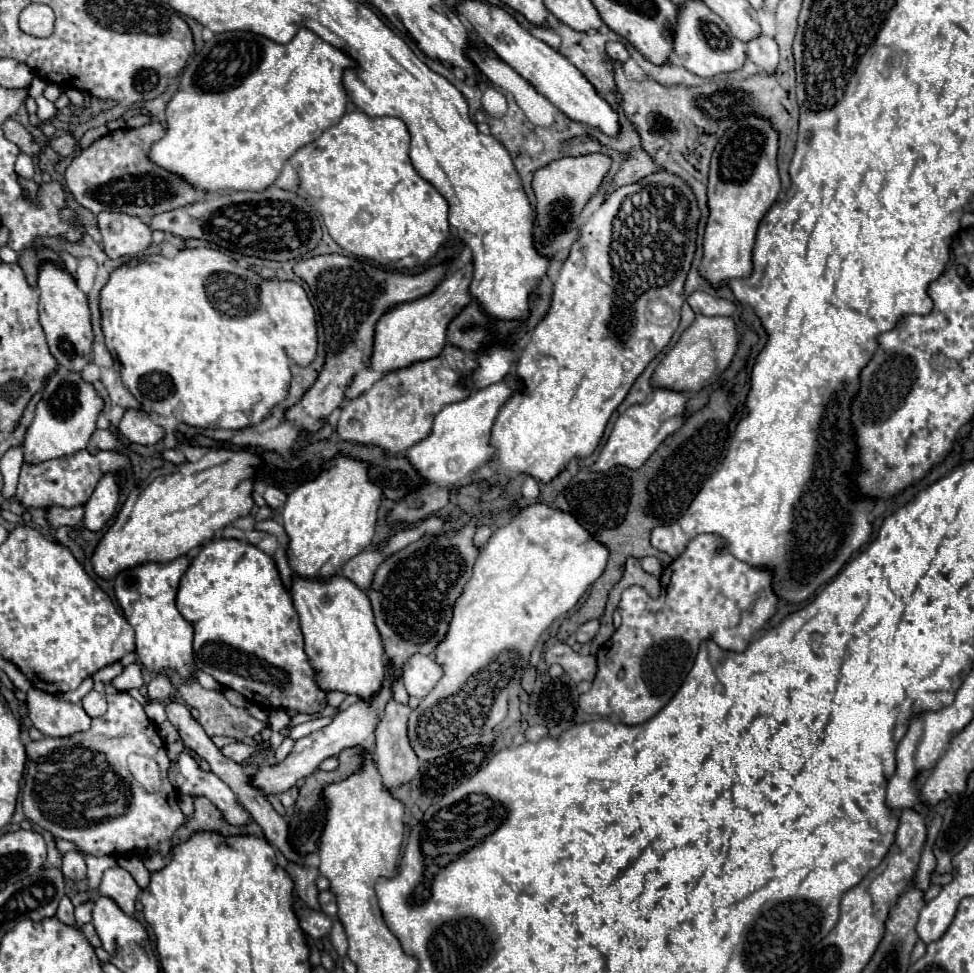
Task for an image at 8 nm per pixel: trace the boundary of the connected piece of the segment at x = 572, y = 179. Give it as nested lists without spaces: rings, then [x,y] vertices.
[[[587,153],[577,157],[563,157],[541,167],[533,175],[533,193],[537,199],[533,219],[533,247],[539,255],[555,259],[557,253],[567,259],[571,245],[579,239],[577,217],[589,199],[599,191],[605,175],[611,169],[611,157],[605,153]]]

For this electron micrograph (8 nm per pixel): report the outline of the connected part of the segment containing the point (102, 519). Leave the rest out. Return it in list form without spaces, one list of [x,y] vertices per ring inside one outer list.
[[[105,475],[99,485],[95,487],[91,499],[83,505],[85,507],[85,517],[83,517],[83,527],[87,531],[101,531],[105,523],[113,517],[115,507],[119,499],[119,483],[115,475]]]

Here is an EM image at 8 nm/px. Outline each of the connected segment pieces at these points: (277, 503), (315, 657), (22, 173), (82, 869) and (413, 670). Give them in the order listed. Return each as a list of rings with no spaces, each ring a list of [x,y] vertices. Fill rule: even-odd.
[[[269,487],[265,493],[263,493],[263,497],[265,497],[265,501],[267,501],[267,505],[269,507],[283,507],[285,505],[285,499],[287,499],[287,495],[279,489],[279,487]]]
[[[295,575],[289,593],[293,597],[293,605],[301,619],[301,631],[305,635],[305,651],[317,673],[315,675],[317,683],[325,691],[347,691],[363,699],[377,693],[383,681],[383,673],[385,673],[383,645],[381,645],[381,635],[375,627],[371,603],[365,591],[359,589],[353,581],[349,581],[343,575],[331,575],[329,579],[301,579],[299,575]]]
[[[19,153],[19,157],[17,157],[17,163],[15,163],[15,171],[17,171],[17,175],[19,175],[19,177],[32,179],[35,174],[33,158],[29,157],[29,155],[23,155],[23,153]]]
[[[77,851],[65,853],[65,857],[63,857],[63,875],[81,885],[87,879],[87,867],[85,867],[83,855],[79,855]]]
[[[413,655],[403,665],[403,685],[409,695],[423,699],[441,679],[441,667],[437,661],[427,655]]]

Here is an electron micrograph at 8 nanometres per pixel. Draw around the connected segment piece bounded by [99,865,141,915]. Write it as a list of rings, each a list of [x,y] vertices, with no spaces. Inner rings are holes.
[[[113,867],[103,873],[99,893],[111,897],[127,915],[133,915],[135,911],[135,901],[139,895],[141,887],[135,883],[135,879],[125,871],[123,867]]]

